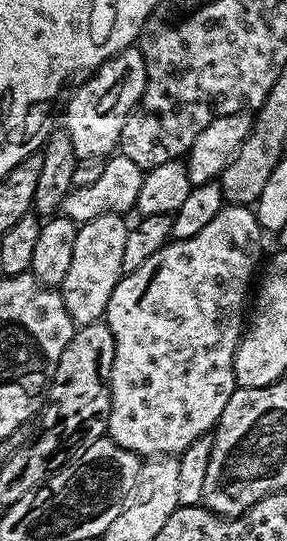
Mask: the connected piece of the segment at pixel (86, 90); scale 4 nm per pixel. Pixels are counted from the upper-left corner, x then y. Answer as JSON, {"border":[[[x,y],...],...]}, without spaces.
{"border":[[[138,46],[123,48],[105,60],[98,71],[73,89],[66,108],[65,135],[72,142],[72,150],[79,160],[109,157],[118,148],[118,139],[124,130],[124,122],[138,106],[146,85],[146,67],[142,49]]]}

